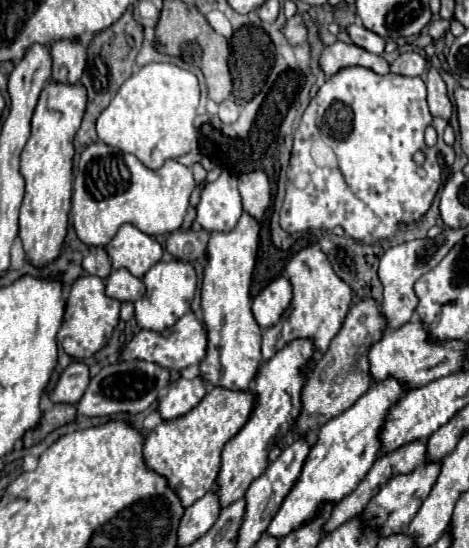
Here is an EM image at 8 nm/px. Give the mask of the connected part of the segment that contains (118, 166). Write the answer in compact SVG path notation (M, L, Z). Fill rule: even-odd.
M96 142L80 154L70 221L86 246L106 246L122 224L132 224L148 236L172 234L184 222L194 186L192 170L178 160L166 160L162 168L148 170L136 156Z

